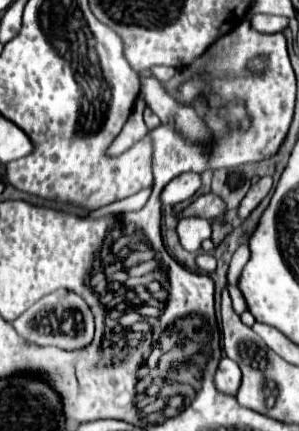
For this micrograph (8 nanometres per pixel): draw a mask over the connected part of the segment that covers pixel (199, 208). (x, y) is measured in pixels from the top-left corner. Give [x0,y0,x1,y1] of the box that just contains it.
[182,195,226,219]

